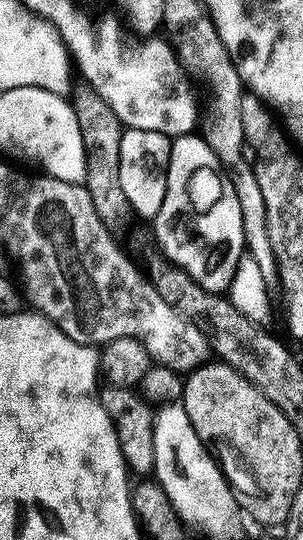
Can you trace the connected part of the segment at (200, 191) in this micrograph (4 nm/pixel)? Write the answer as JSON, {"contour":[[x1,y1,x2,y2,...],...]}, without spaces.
{"contour":[[189,134,172,140,168,189,154,224,155,243,168,261,208,292,224,294,231,289,240,257,246,252,242,211,228,173,203,135]]}

